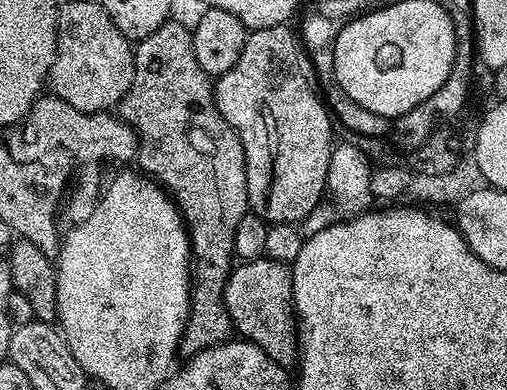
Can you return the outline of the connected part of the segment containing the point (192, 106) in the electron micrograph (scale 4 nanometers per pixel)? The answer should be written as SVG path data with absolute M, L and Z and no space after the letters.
M169 19L154 31L146 40L139 42L135 46L135 69L133 71L133 83L129 91L118 104L118 113L123 120L127 121L136 131L140 138L140 150L136 152L135 160L140 161L139 168L147 176L157 180L169 193L172 194L172 200L180 208L180 214L184 217L184 223L188 231L188 239L192 242L192 261L194 262L194 284L192 287L192 307L188 314L188 322L184 328L184 337L180 340L179 352L184 355L201 353L203 349L209 349L212 345L223 345L225 341L233 336L232 316L228 313L228 308L224 305L224 288L228 282L228 277L232 274L234 268L234 231L238 231L238 223L242 223L244 216L250 211L248 208L248 188L246 187L246 159L244 158L244 148L240 142L240 136L222 119L222 115L216 106L216 94L214 92L213 78L209 77L202 67L198 67L198 58L194 55L194 43L192 42L192 30L186 24Z

